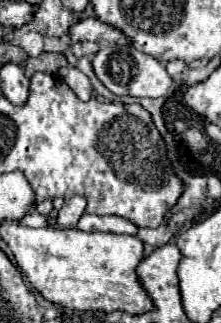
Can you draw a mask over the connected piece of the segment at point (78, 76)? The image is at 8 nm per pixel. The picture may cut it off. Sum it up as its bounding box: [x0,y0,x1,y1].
[57,67,91,101]

